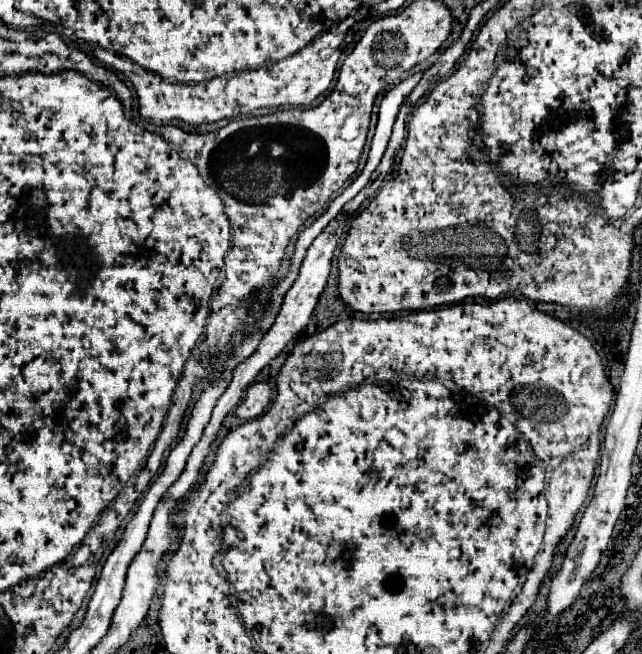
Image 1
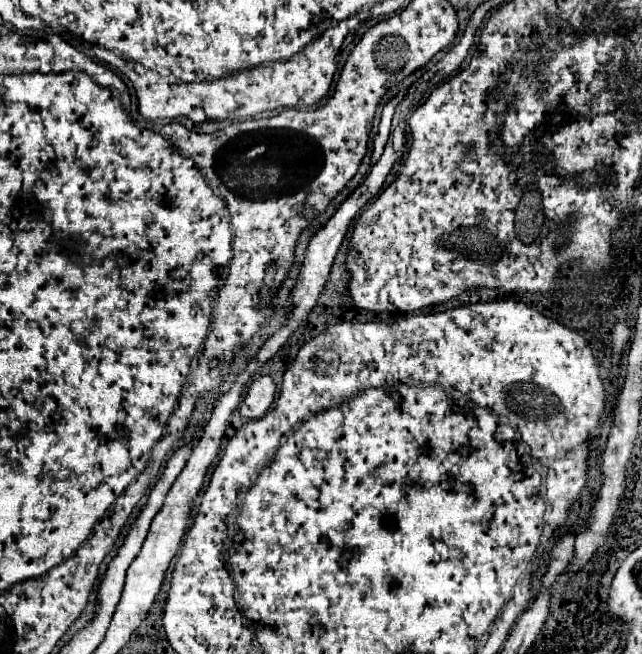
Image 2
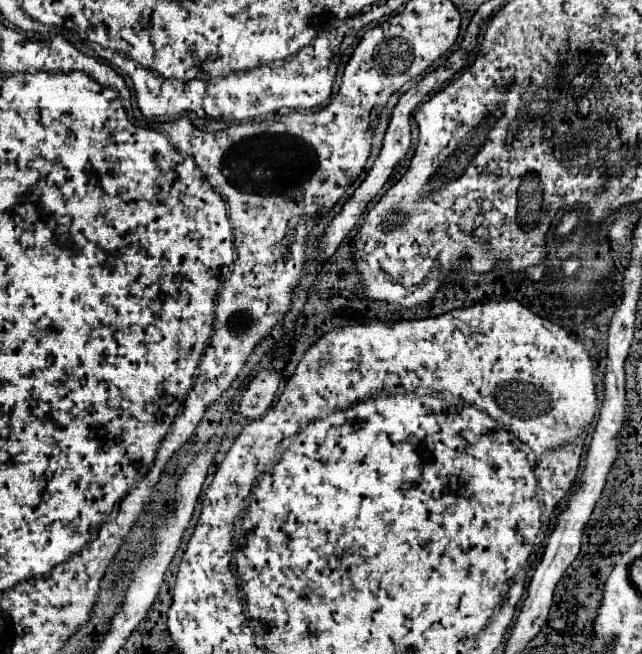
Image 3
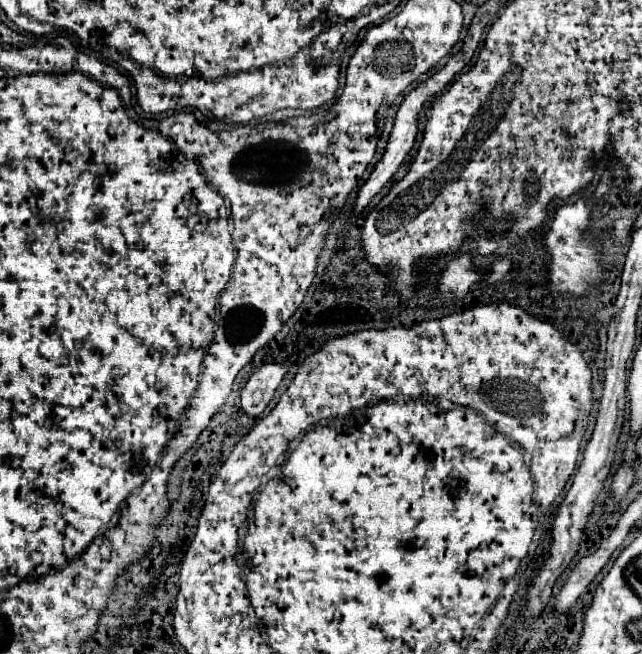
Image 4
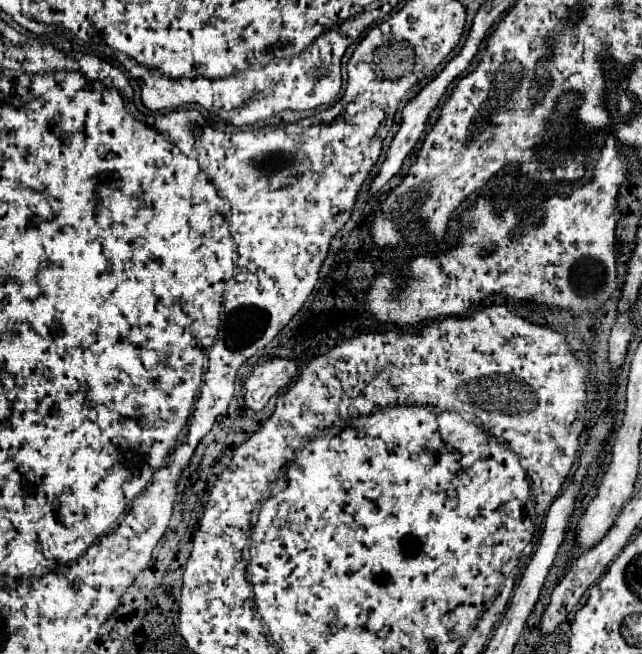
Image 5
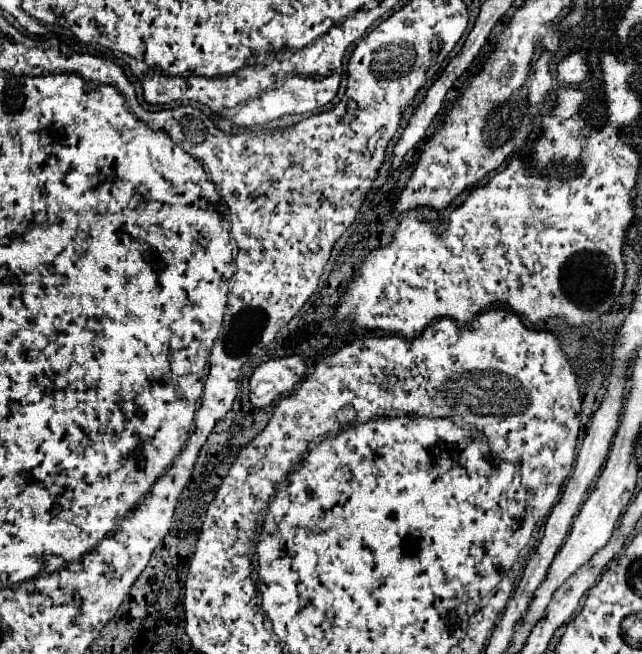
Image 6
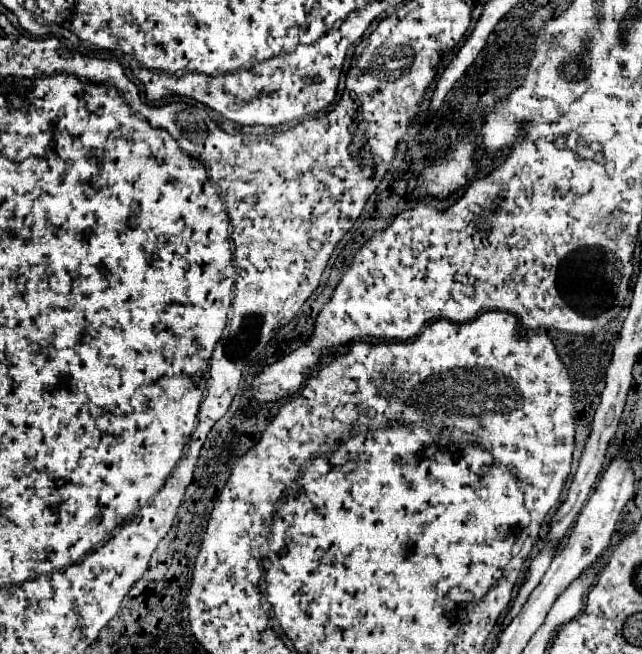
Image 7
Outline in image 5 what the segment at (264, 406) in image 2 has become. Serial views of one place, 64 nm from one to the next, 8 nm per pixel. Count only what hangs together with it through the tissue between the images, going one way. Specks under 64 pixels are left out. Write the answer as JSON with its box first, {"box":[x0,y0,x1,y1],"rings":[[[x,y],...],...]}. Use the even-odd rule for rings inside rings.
{"box":[244,358,298,412],"rings":[[[274,358],[264,362],[262,366],[256,366],[244,384],[246,406],[254,412],[260,412],[268,404],[268,400],[280,388],[288,386],[296,376],[298,376],[298,368],[296,368],[296,362],[292,360]]]}

